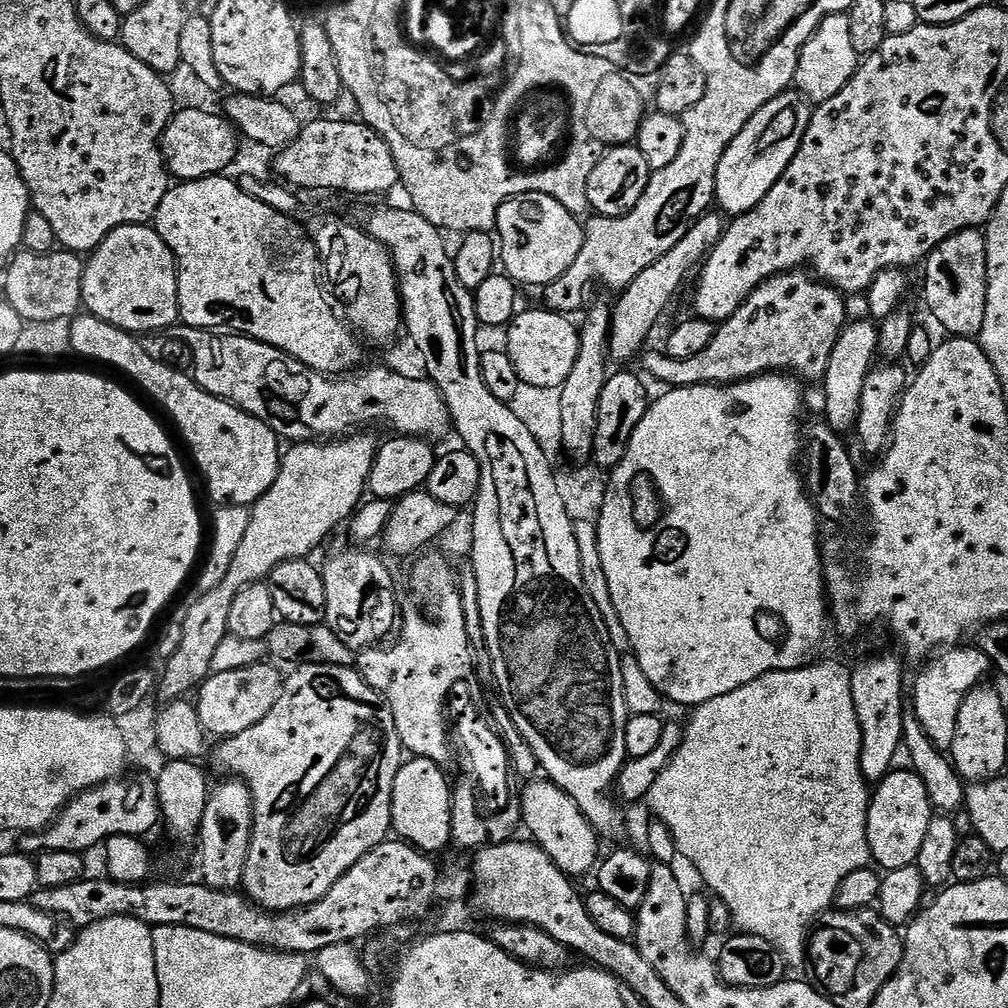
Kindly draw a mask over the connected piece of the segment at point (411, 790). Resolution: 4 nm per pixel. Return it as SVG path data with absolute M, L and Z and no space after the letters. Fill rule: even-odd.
M422 757L408 758L403 761L394 778L394 790L392 791L392 832L399 839L409 843L414 848L420 849L425 854L437 854L448 843L453 843L452 837L452 806L454 790L448 785L444 777L445 769L434 761Z

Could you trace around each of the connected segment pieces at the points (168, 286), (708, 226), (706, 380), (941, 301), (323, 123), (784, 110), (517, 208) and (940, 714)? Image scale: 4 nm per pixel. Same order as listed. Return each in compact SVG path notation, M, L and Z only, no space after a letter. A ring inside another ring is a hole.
M127 224L114 230L87 257L84 265L83 307L133 334L171 329L180 320L176 259L155 227Z
M705 214L693 224L692 229L685 234L678 246L673 246L654 266L646 266L634 282L619 293L620 301L614 304L612 311L612 333L608 335L608 354L613 361L632 360L645 351L648 339L660 320L660 315L672 304L672 299L680 292L684 279L691 274L692 268L697 269L708 253L724 235L726 220L723 215Z
M807 271L782 272L756 287L754 294L746 298L742 307L717 327L714 342L710 342L710 346L706 346L702 354L685 360L670 360L663 351L648 350L642 356L644 368L654 379L661 380L662 383L668 384L664 386L672 388L689 388L699 384L736 384L739 380L750 380L754 376L769 374L791 374L804 382L823 381L830 354L834 354L834 342L838 342L840 332L848 320L844 301L845 297L831 284L813 278Z
M967 228L934 249L924 268L924 300L932 316L952 338L976 338L986 322L986 242L984 232Z
M316 120L313 124L305 123L300 131L298 138L287 144L282 149L275 153L276 156L276 172L281 181L285 185L291 186L293 189L301 190L300 188L325 188L328 192L349 192L352 196L380 196L383 192L388 192L392 187L397 187L400 184L400 175L398 174L398 166L394 162L394 154L390 154L390 146L386 146L383 138L373 130L373 128L366 123L352 120Z
M789 90L766 102L766 106L762 106L762 110L758 110L758 114L754 114L754 118L746 122L738 138L734 138L726 154L722 154L722 162L718 162L715 203L718 208L720 204L721 213L732 218L745 216L760 205L762 198L770 194L778 178L782 178L794 154L798 154L812 114L809 101L799 92Z
M529 192L521 196L512 196L501 206L494 232L498 237L499 263L503 271L520 286L553 284L559 276L566 274L566 270L570 270L570 266L574 266L574 258L578 258L584 241L584 224L577 217L572 216L570 210L562 206L562 202L554 202L554 198L546 198L546 194L530 194Z
M952 646L939 654L933 655L923 665L920 677L916 680L916 701L914 707L918 722L926 730L926 734L941 750L951 749L954 742L954 730L958 726L958 710L971 688L985 683L987 672L993 671L991 660L979 648Z

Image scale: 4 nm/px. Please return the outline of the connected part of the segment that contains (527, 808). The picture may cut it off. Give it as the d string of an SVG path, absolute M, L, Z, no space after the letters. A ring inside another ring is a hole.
M547 778L529 779L523 786L524 793L519 793L523 827L528 827L527 835L540 849L555 862L564 875L569 878L584 876L597 867L601 855L597 832L592 823L582 814L580 807L557 784Z

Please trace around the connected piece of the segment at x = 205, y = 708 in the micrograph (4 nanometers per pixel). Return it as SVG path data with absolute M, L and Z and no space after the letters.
M268 662L250 667L219 669L205 680L196 696L196 712L207 735L225 740L244 733L274 708L284 689L284 676Z

